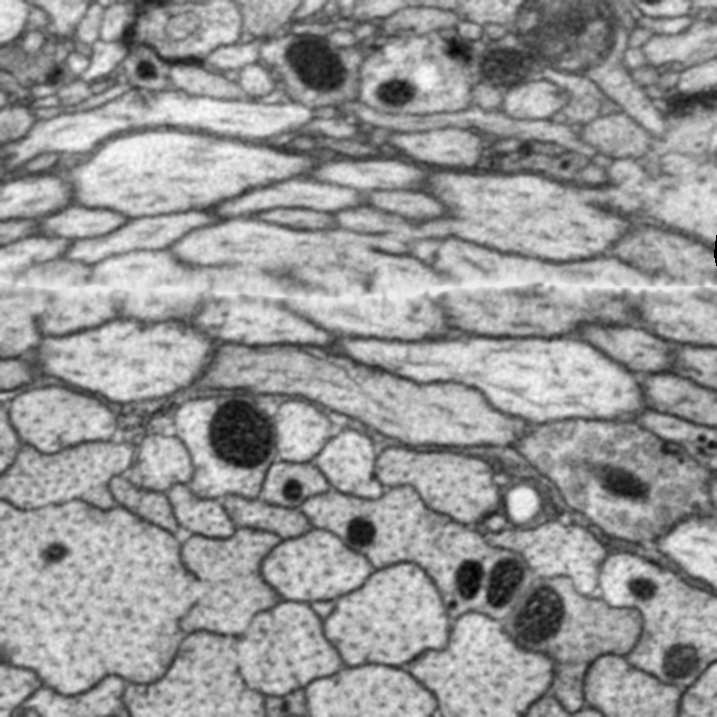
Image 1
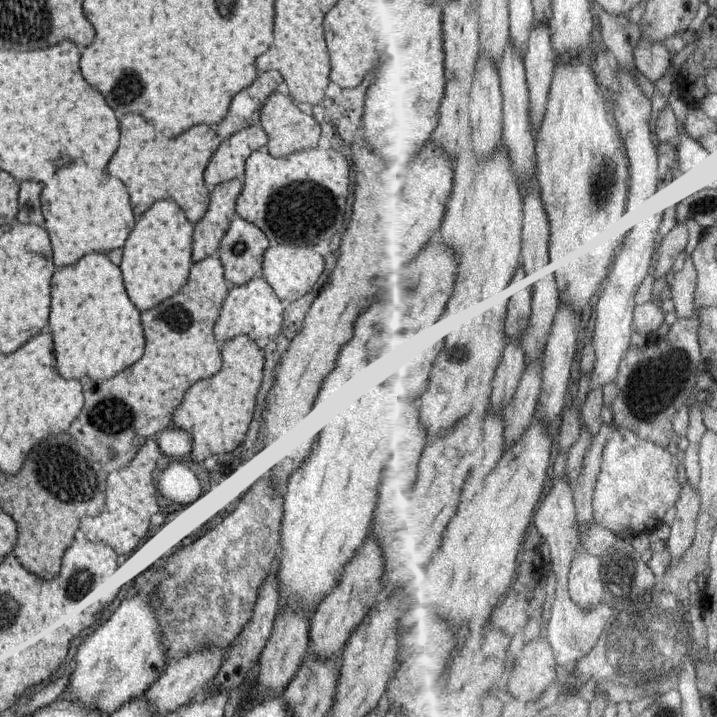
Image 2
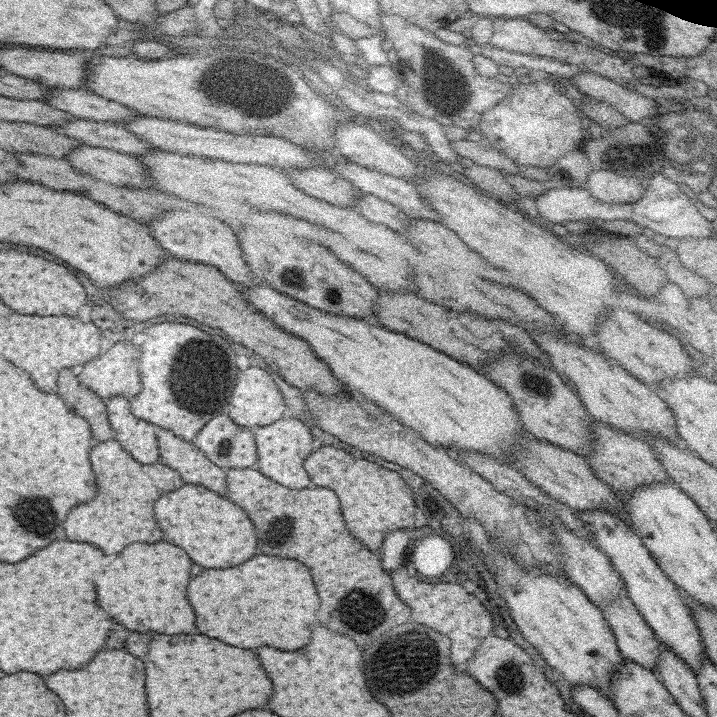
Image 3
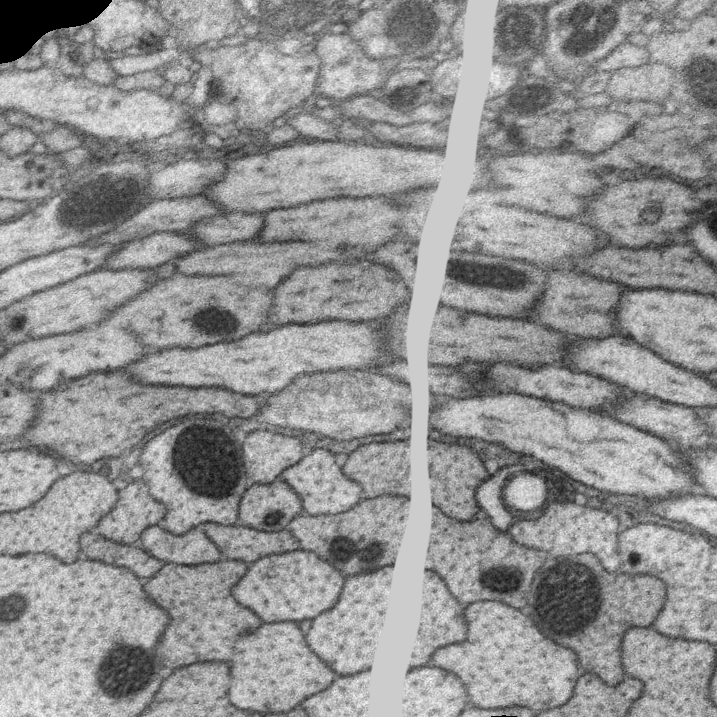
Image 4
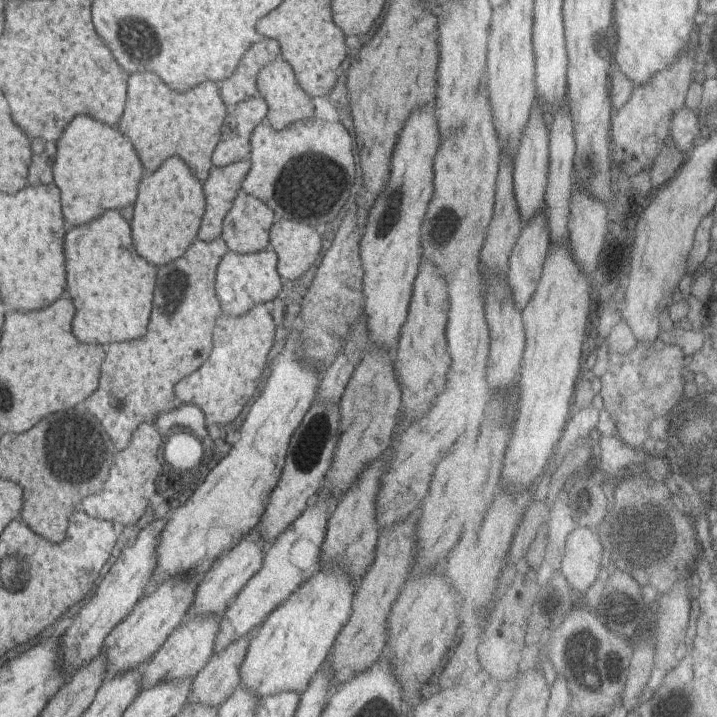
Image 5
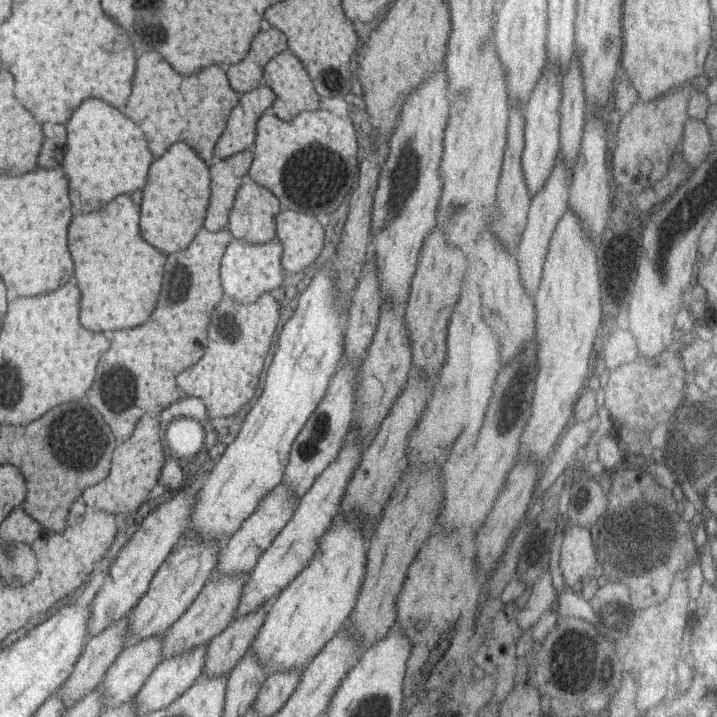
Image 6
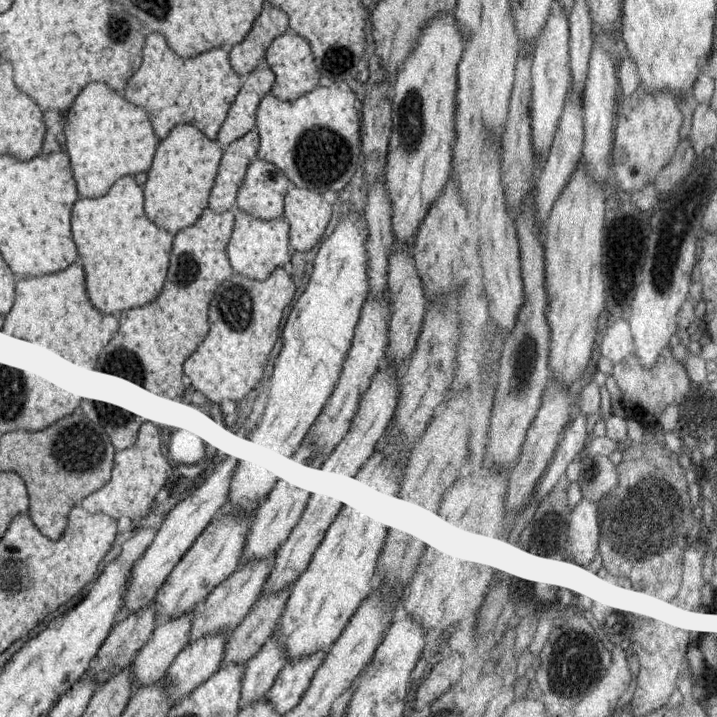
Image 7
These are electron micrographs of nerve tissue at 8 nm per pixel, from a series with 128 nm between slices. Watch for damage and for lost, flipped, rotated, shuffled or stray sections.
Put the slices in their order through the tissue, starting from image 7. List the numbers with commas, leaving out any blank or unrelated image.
7, 6, 5, 4, 3, 2, 1

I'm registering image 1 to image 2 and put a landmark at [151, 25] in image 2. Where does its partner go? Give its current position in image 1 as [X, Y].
[79, 622]

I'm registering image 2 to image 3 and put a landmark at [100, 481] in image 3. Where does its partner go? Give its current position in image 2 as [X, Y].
[176, 129]

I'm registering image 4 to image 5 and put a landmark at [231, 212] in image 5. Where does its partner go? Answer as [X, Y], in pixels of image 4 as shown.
[253, 527]

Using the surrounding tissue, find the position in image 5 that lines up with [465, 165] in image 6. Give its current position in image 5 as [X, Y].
[462, 163]

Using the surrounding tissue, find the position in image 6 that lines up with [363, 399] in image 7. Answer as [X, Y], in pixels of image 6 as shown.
[358, 412]

